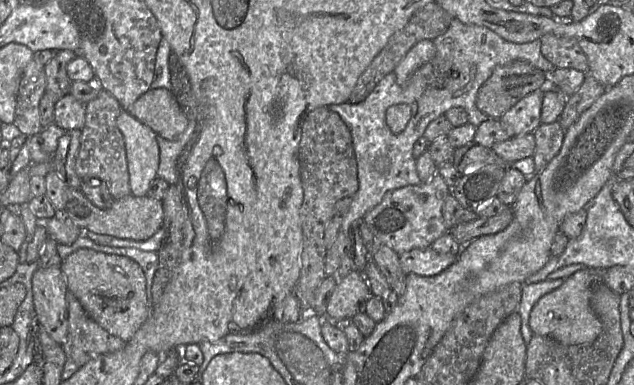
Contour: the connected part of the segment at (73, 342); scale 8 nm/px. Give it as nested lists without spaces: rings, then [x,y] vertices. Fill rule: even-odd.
[[[69,290],[67,300],[69,330],[66,342],[61,345],[67,359],[81,368],[99,355],[114,353],[125,347],[126,342],[96,323]]]

